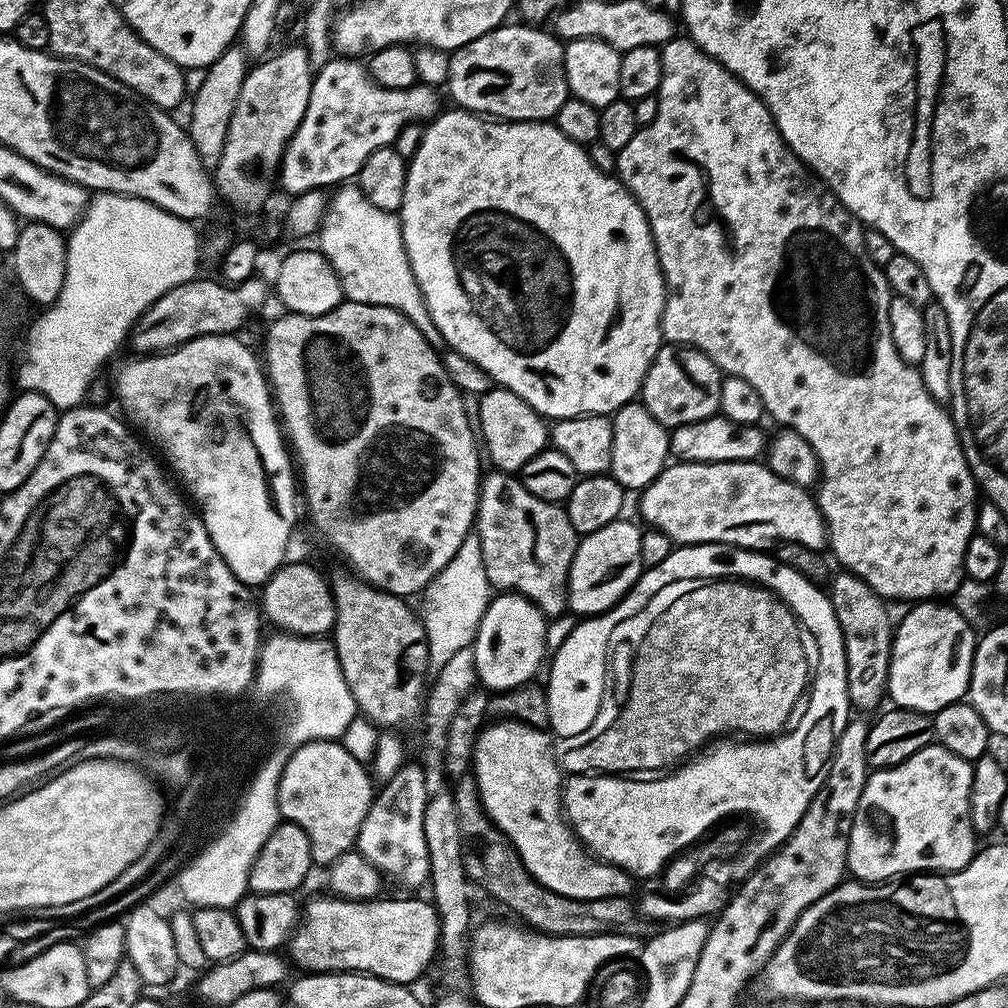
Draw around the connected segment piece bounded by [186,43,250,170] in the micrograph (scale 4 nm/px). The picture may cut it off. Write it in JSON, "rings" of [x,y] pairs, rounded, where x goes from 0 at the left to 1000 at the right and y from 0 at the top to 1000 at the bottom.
{"rings":[[[237,43],[230,44],[206,64],[204,78],[200,85],[192,89],[194,95],[190,99],[190,120],[186,120],[187,135],[192,141],[200,161],[207,168],[213,168],[220,157],[220,149],[224,145],[224,129],[228,129],[228,117],[232,117],[232,104],[236,101],[236,92],[240,89],[240,81],[248,66],[248,58],[242,53]]]}

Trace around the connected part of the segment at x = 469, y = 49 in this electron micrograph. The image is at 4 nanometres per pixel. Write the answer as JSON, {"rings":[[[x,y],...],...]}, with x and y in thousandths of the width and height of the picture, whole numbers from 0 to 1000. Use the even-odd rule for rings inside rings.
{"rings":[[[509,22],[496,25],[489,31],[483,32],[477,38],[470,39],[462,45],[452,49],[447,55],[446,62],[446,73],[444,74],[444,81],[442,84],[443,90],[446,89],[446,93],[450,100],[448,100],[453,106],[459,107],[461,110],[470,111],[472,114],[479,114],[484,117],[493,117],[502,121],[510,119],[514,120],[530,120],[535,119],[537,121],[545,120],[549,118],[554,109],[558,107],[558,103],[565,97],[563,90],[563,82],[561,77],[560,67],[560,49],[559,43],[549,34],[542,33],[526,24],[515,22],[516,24],[508,24]]]}

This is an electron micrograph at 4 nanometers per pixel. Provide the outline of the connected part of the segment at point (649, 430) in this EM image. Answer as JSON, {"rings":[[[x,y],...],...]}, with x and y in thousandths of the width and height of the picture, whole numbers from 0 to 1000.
{"rings":[[[638,400],[618,401],[606,414],[609,427],[609,442],[607,443],[607,462],[605,471],[621,486],[638,486],[653,474],[653,470],[664,459],[663,447],[664,426],[641,407]]]}

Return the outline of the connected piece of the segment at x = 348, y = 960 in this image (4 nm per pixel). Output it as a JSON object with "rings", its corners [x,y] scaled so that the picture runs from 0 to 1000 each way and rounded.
{"rings":[[[320,887],[303,896],[300,908],[290,926],[284,944],[291,957],[302,958],[301,963],[359,964],[386,972],[388,976],[412,977],[412,972],[424,962],[435,948],[437,939],[437,909],[433,898],[421,893],[340,893],[338,889]]]}

